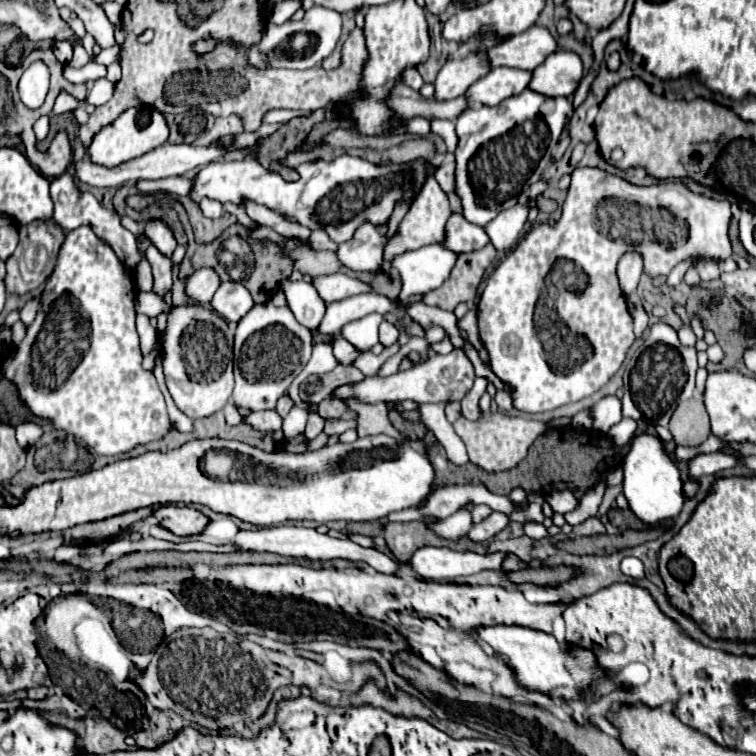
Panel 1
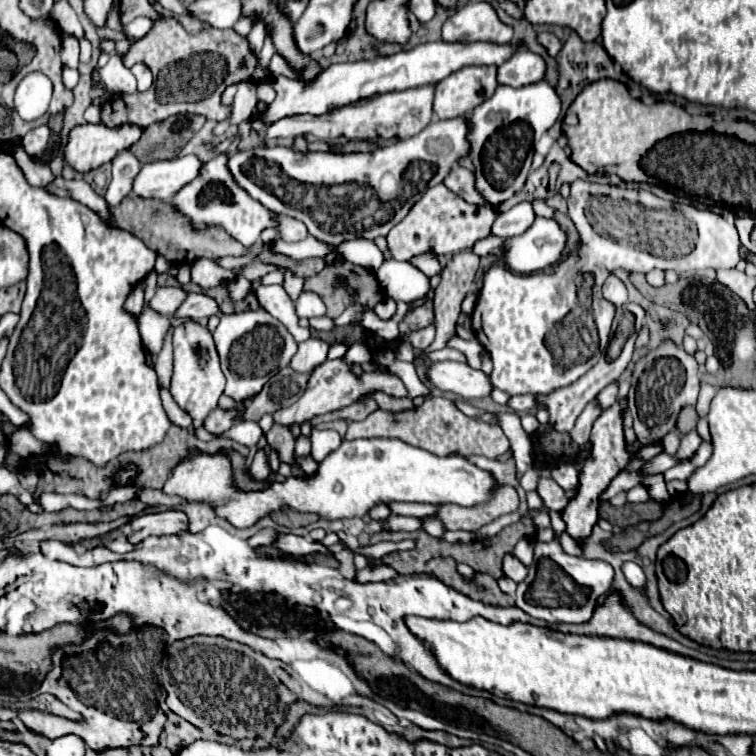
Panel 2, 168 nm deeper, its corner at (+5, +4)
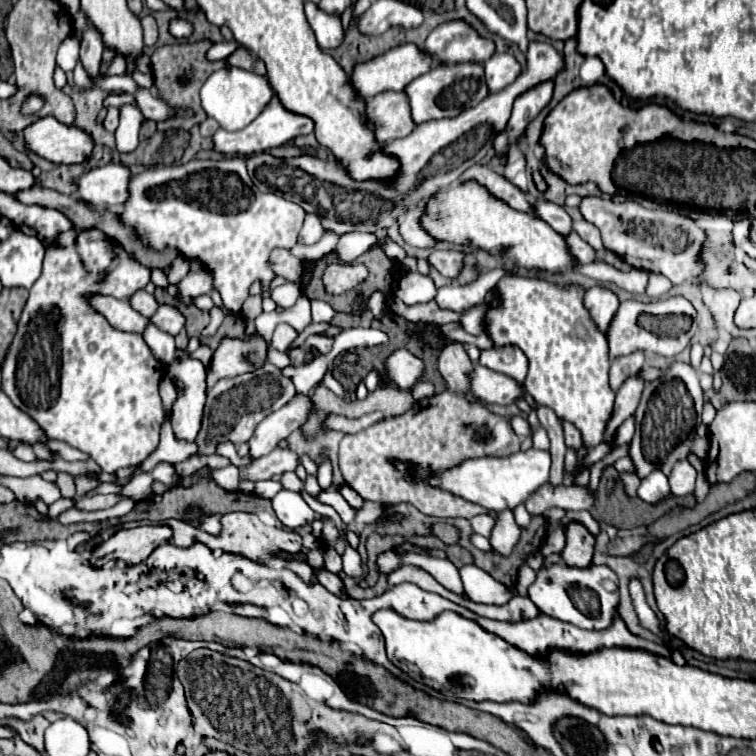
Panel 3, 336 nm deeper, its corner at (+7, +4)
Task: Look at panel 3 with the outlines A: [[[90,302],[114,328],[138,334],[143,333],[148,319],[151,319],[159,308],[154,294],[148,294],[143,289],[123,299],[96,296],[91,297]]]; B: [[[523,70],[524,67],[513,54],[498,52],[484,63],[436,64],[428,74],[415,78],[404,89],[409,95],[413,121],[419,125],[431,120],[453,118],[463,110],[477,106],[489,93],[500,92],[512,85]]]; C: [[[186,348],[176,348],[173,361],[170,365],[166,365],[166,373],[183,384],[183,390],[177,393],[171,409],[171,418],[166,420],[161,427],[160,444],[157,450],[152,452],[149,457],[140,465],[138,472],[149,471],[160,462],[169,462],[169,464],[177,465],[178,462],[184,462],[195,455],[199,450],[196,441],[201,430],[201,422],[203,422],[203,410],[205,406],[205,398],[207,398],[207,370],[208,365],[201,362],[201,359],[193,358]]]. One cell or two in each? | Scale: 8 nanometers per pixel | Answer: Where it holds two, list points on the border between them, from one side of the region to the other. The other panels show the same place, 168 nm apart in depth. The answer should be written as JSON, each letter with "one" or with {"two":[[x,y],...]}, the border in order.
{"A":{"two":[[130,297],[130,303],[147,319]]},"B":{"two":[[484,63],[484,80],[490,92]]},"C":{"two":[[169,420],[173,433],[177,438],[195,441]]}}

